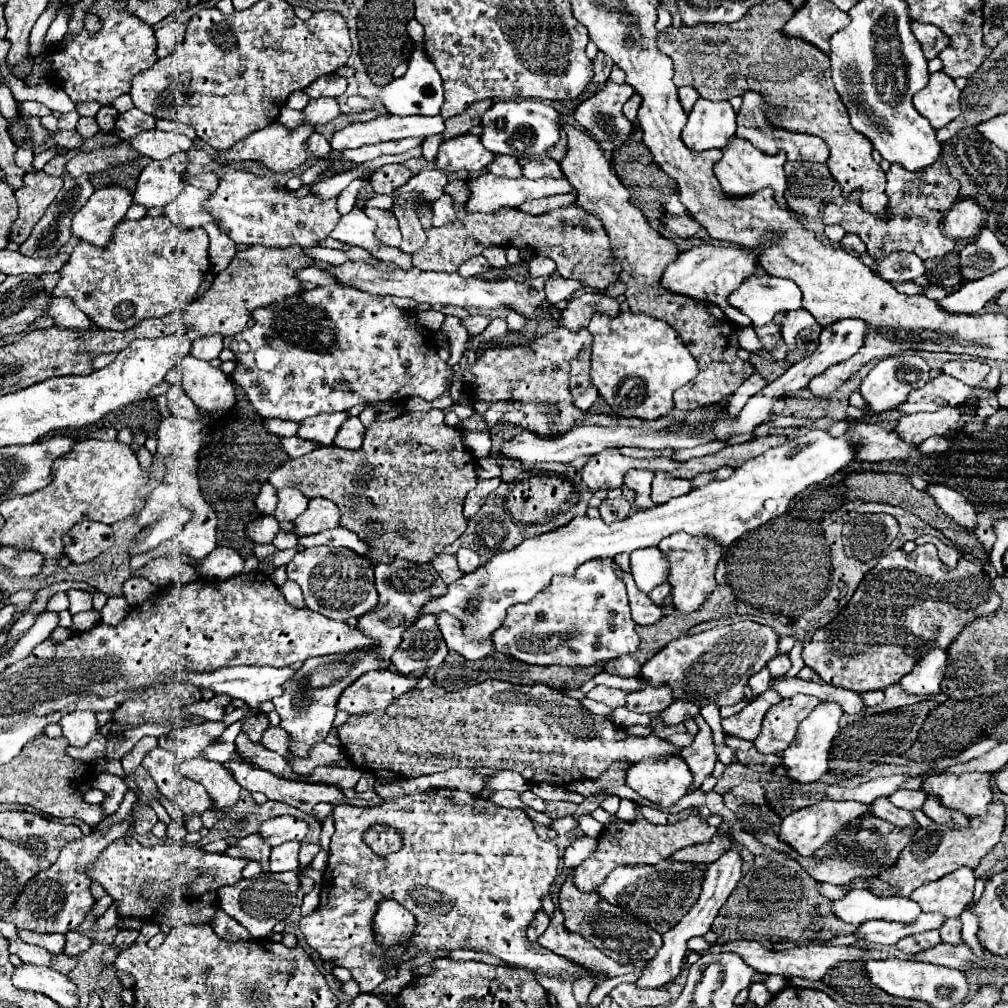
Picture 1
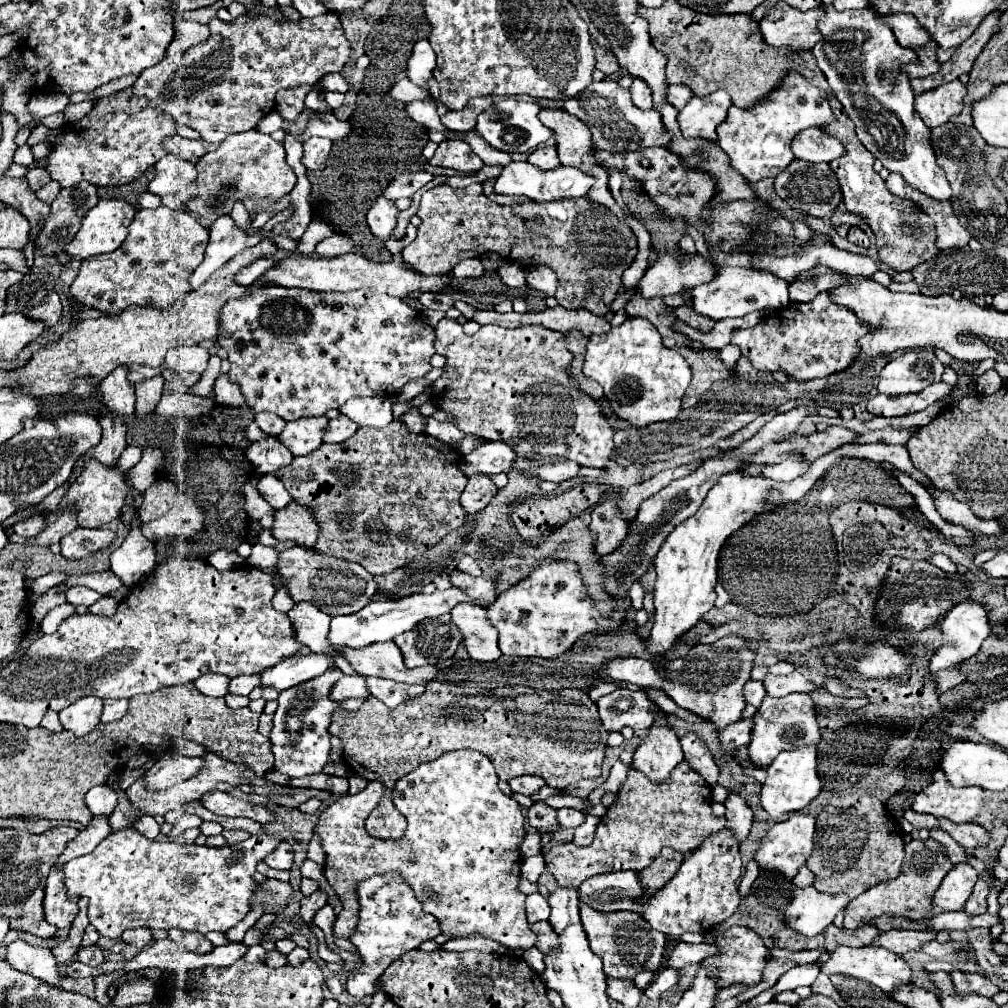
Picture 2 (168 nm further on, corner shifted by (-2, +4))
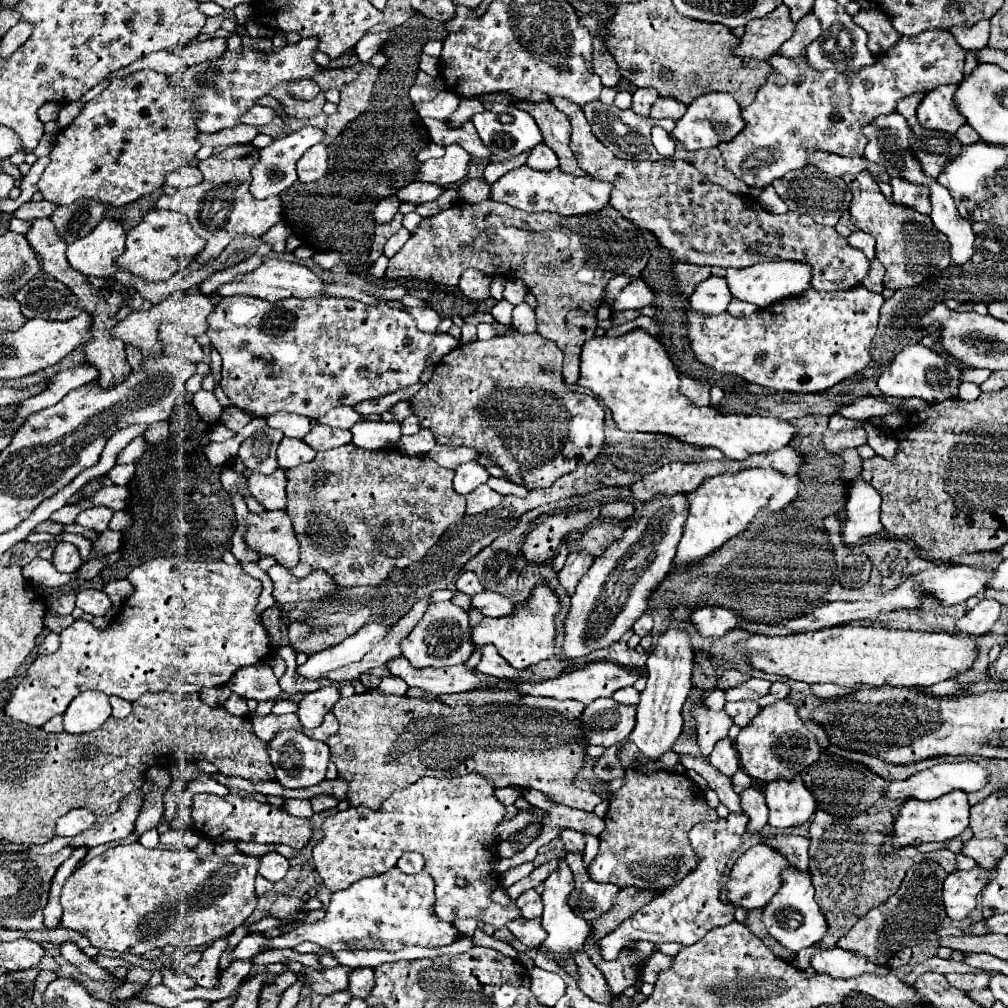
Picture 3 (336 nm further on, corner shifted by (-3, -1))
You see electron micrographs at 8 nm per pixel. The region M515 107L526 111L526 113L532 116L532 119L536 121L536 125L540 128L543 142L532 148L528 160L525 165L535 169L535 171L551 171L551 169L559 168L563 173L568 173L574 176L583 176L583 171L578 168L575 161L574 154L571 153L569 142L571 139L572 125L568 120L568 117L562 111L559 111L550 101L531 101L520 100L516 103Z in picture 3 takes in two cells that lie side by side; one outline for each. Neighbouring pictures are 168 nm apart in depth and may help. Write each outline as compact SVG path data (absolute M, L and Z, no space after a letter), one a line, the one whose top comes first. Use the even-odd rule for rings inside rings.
M520 100L515 107L526 111L536 121L540 128L542 140L558 157L559 169L563 173L574 176L583 176L583 171L578 168L574 154L571 153L569 142L571 139L572 125L568 117L559 111L550 101Z
M540 142L539 145L532 148L528 160L526 160L525 165L535 169L535 171L551 171L551 169L559 168L558 157L556 153L544 144Z

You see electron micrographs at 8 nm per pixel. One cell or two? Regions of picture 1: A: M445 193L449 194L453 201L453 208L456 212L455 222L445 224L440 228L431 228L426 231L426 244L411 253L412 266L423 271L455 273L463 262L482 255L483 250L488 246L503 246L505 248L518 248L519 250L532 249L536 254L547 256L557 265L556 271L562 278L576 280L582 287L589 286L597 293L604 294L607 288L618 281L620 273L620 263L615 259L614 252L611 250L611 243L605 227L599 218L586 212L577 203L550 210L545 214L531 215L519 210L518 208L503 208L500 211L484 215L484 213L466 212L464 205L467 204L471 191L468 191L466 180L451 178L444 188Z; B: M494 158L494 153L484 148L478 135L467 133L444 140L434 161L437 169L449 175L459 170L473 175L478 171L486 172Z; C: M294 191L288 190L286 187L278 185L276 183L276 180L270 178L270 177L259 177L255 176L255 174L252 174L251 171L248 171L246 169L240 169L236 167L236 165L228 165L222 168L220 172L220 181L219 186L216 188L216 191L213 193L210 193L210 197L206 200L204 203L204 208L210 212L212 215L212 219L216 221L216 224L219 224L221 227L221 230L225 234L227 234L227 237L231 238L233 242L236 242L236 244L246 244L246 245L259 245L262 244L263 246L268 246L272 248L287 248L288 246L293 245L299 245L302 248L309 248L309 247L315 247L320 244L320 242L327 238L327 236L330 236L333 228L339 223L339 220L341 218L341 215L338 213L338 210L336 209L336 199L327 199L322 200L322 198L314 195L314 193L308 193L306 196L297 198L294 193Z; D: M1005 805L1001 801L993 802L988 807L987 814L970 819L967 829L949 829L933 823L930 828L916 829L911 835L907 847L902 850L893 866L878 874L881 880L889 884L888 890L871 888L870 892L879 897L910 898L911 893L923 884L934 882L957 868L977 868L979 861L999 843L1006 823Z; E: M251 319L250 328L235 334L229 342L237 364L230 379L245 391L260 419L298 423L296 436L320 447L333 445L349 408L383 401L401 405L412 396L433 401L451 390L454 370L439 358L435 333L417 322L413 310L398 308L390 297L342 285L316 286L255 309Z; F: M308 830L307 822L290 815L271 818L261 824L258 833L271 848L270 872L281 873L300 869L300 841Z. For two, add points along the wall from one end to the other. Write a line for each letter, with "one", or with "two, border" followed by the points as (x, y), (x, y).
A: one
B: one
C: one
D: one
E: two, border (345, 411), (323, 412), (297, 422)
F: two, border (299, 841), (286, 841), (271, 849)

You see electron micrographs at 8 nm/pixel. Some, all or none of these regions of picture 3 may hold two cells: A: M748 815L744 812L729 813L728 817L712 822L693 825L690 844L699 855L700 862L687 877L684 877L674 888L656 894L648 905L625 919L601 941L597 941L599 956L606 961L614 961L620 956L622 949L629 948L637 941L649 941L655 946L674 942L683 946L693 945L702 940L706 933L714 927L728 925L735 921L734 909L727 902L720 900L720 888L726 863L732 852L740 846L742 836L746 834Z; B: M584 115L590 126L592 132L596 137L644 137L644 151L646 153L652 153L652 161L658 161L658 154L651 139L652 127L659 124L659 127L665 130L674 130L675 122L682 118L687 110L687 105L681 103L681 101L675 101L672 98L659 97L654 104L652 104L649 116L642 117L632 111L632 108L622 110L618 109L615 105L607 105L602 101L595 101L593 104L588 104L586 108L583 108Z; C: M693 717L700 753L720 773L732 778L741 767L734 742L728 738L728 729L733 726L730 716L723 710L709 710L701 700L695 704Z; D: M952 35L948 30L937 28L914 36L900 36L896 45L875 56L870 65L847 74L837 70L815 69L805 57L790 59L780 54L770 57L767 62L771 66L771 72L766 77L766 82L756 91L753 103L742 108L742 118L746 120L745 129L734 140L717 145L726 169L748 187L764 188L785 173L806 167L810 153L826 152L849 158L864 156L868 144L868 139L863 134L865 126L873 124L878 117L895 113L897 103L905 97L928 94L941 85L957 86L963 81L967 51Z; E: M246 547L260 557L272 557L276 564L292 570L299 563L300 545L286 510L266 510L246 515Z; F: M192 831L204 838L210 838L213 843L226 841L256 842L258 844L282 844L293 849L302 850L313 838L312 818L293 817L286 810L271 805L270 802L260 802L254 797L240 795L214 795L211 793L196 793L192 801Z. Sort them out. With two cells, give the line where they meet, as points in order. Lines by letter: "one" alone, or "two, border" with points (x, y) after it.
A: one
B: two, border (649, 117), (655, 119), (667, 117), (675, 121)
C: two, border (727, 738), (722, 738), (714, 746), (709, 758)
D: one
E: one
F: one

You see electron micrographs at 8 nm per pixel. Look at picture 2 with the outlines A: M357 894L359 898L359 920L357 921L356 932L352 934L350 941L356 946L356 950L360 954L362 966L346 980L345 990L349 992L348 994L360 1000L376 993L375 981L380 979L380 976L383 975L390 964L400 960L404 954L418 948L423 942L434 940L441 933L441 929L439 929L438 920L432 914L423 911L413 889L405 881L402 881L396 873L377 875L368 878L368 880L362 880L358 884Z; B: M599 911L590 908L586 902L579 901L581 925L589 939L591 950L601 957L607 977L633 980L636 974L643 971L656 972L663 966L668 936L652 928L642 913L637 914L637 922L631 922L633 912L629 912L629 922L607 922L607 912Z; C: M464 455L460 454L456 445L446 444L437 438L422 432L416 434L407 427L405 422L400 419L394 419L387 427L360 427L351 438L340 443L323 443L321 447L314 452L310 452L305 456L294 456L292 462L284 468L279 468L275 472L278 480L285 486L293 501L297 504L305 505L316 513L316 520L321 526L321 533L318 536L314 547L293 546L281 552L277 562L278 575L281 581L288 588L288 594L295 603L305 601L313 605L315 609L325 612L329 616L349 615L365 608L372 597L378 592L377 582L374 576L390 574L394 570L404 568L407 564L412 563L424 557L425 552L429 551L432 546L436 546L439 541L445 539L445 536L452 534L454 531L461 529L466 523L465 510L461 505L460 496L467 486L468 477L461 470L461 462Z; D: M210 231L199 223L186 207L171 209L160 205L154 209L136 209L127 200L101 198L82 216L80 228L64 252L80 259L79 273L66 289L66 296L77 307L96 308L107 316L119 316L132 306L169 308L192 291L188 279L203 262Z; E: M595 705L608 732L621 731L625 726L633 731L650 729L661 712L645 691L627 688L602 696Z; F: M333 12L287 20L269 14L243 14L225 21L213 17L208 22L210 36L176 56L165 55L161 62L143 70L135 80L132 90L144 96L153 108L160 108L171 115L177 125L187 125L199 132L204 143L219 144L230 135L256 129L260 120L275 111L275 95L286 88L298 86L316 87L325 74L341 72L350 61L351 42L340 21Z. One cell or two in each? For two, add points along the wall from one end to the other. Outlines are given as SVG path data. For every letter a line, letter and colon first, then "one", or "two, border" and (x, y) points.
A: one
B: one
C: two, border (313, 547), (322, 553), (334, 557), (345, 557), (356, 561), (373, 577)
D: two, border (136, 209), (124, 240), (115, 249), (107, 253), (91, 255), (81, 260)
E: one
F: one

